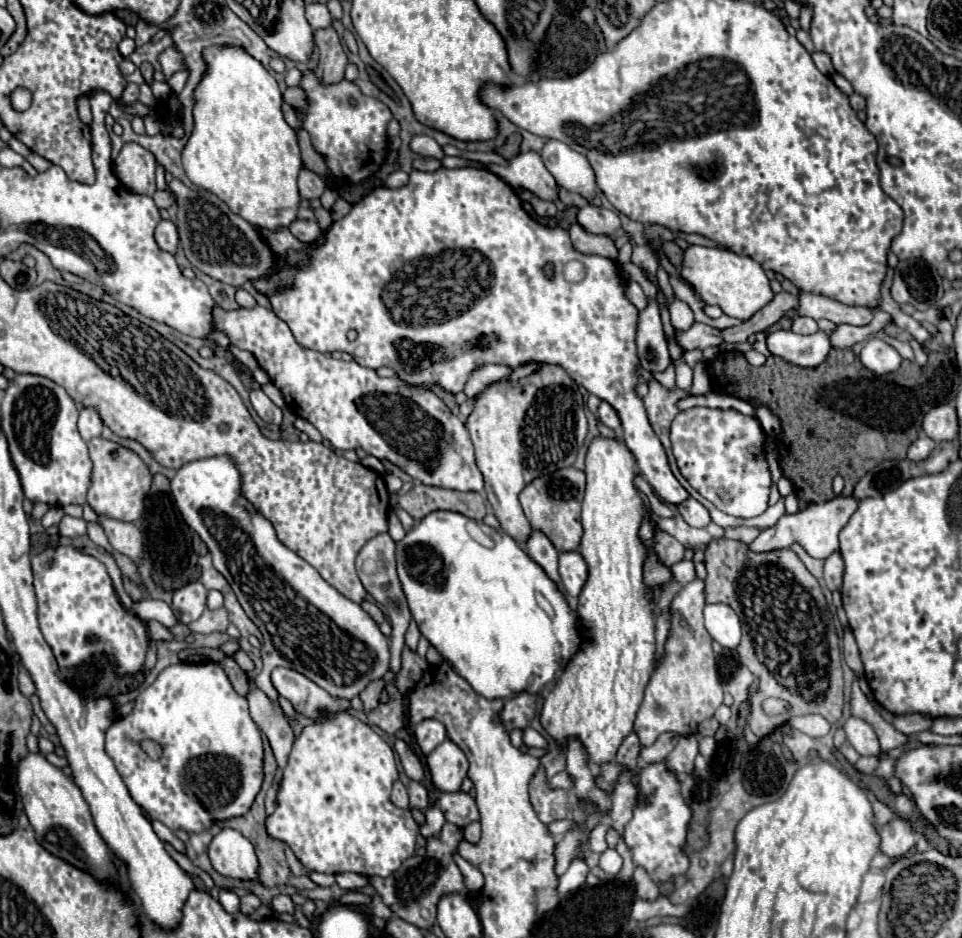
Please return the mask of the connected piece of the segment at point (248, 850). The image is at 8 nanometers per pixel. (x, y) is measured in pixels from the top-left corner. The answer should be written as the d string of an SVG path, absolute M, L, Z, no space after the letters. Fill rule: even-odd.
M222 829L208 845L208 857L212 867L234 879L256 879L258 857L252 843L234 829Z

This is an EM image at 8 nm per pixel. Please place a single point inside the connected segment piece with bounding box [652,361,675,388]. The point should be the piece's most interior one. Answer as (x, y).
(667, 378)

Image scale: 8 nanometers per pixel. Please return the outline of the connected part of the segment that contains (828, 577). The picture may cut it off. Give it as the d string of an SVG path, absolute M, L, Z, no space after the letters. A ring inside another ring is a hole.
M834 551L824 565L824 581L830 591L838 591L842 587L842 573L844 573L844 561L838 551Z

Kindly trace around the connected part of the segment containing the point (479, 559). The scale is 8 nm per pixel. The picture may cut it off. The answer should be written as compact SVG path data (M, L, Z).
M432 511L396 543L396 567L402 591L406 595L410 613L418 623L420 633L438 649L448 665L460 673L486 699L508 699L520 689L540 693L556 673L564 669L570 657L580 647L578 617L570 609L564 593L544 577L522 547L504 531L478 523L478 527L492 539L492 547L484 547L468 533L468 517L454 511Z

